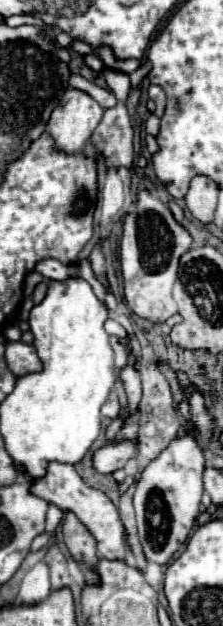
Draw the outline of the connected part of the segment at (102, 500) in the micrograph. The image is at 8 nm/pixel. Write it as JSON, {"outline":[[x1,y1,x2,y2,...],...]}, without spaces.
{"outline":[[49,465,49,471,43,479,37,479,31,483,33,485,33,493,41,499,45,499,47,503,53,503,57,505,61,511,73,511,79,521,93,533,93,537,97,539,97,551,99,551,99,557,105,557,105,559,111,559,111,561,125,561,125,555,127,555,127,549,129,549,129,541,127,541,127,533,125,533,125,525,119,517,119,511,117,507,113,505,113,501,89,487,81,477,79,473,75,471,73,465]]}

